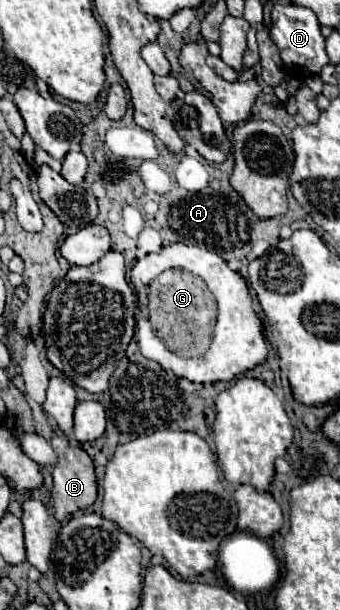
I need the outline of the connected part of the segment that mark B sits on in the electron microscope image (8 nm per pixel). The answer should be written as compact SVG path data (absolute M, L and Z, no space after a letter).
M54 436L52 438L54 452L58 454L58 462L54 466L54 488L52 488L52 506L56 520L64 522L70 514L88 508L96 500L96 476L94 476L94 464L92 458L82 448L70 448L68 440Z

